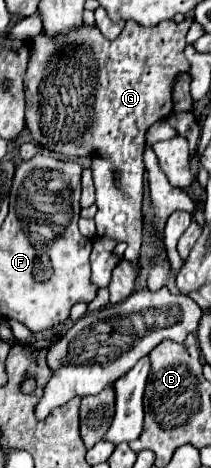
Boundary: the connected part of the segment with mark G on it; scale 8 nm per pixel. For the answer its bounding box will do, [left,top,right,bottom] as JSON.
[25,17,193,263]

